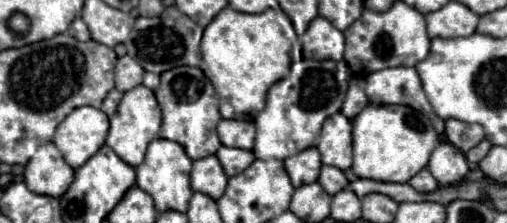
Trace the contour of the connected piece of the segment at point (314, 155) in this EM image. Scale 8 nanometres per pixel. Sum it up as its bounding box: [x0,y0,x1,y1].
[284,148,322,188]

